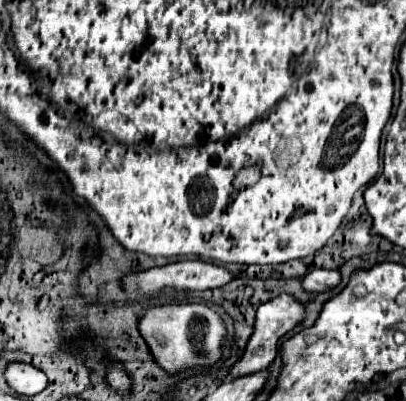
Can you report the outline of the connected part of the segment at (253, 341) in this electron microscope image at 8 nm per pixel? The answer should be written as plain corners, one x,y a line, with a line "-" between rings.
278,295
272,301
264,303
258,307
258,315
256,315
256,323
254,323
254,333
248,341
248,347
244,351
244,357
234,365
230,377
238,377
238,375
248,375
248,373
256,373
266,369
278,355
278,341
282,339
282,335
290,333
296,325
300,325
306,319
306,311
304,305
292,297
292,295

